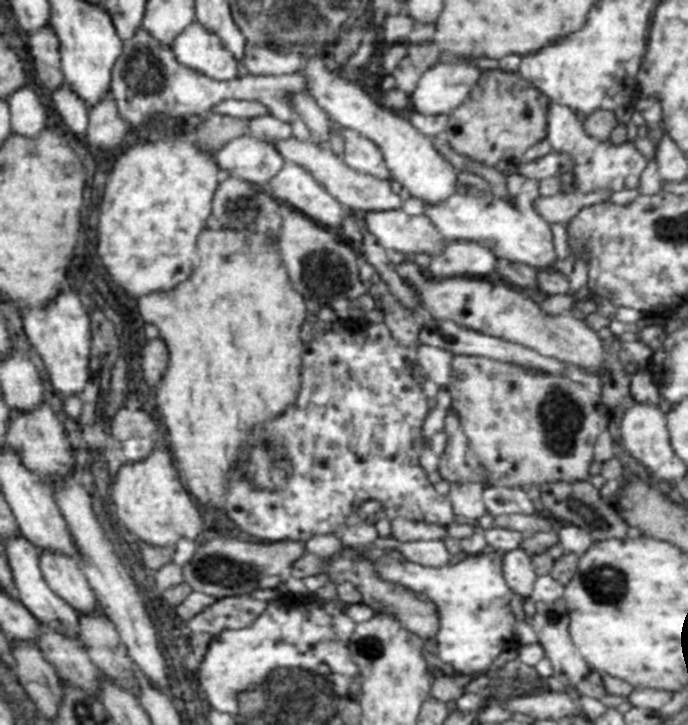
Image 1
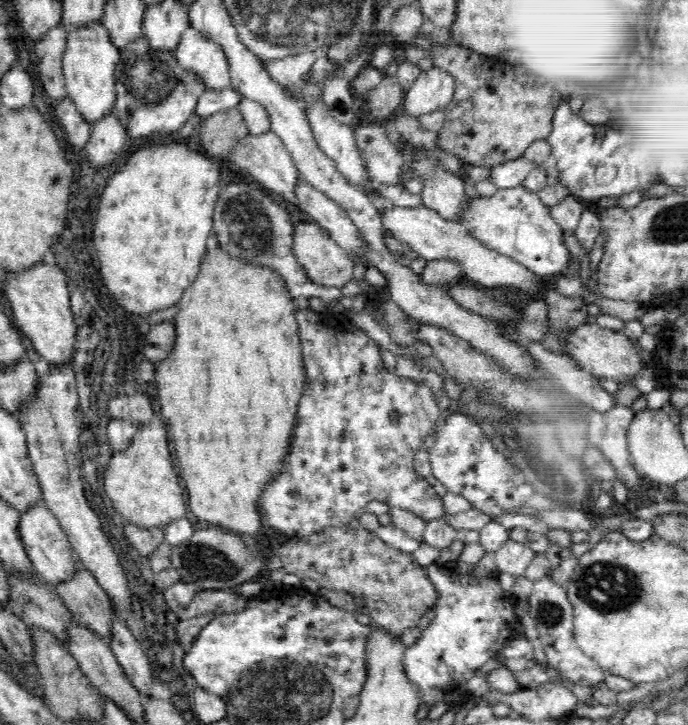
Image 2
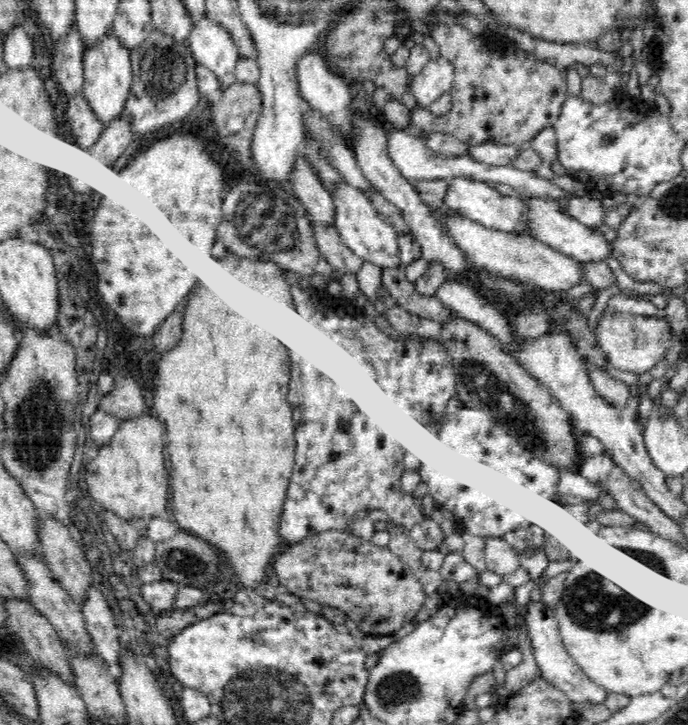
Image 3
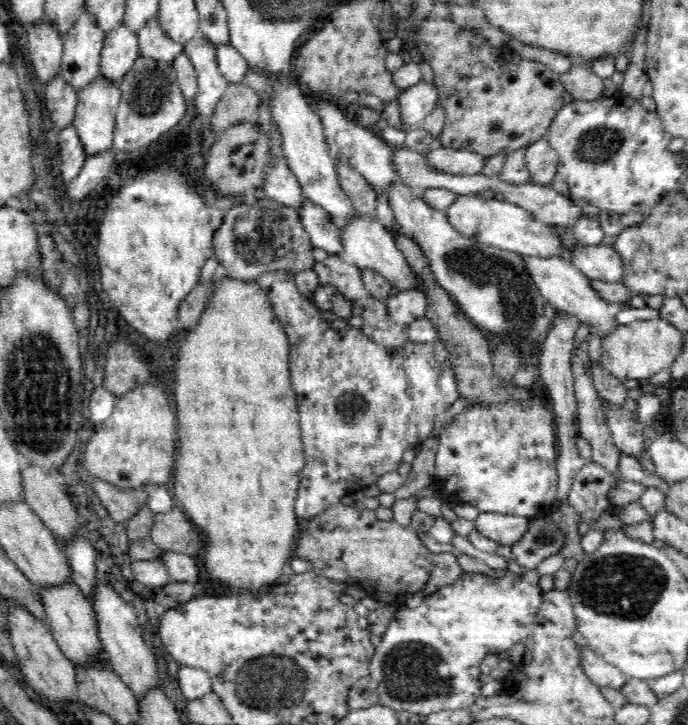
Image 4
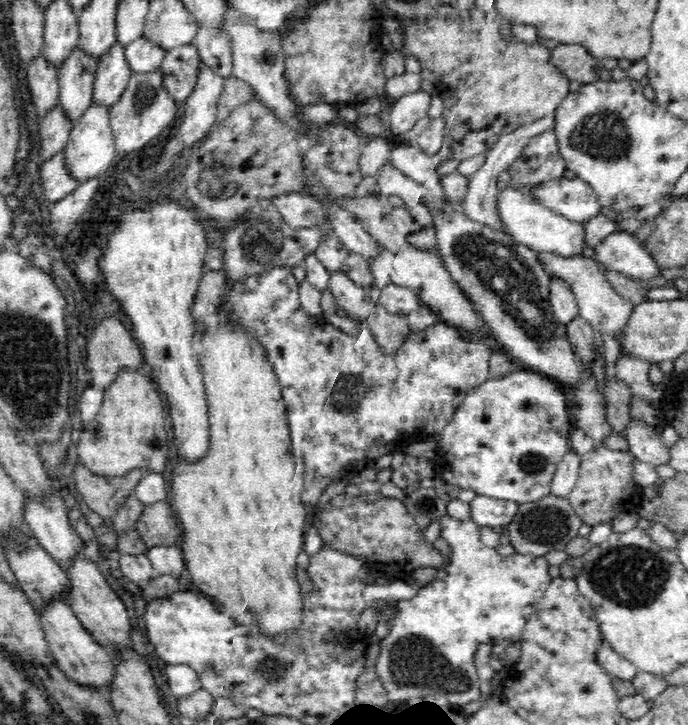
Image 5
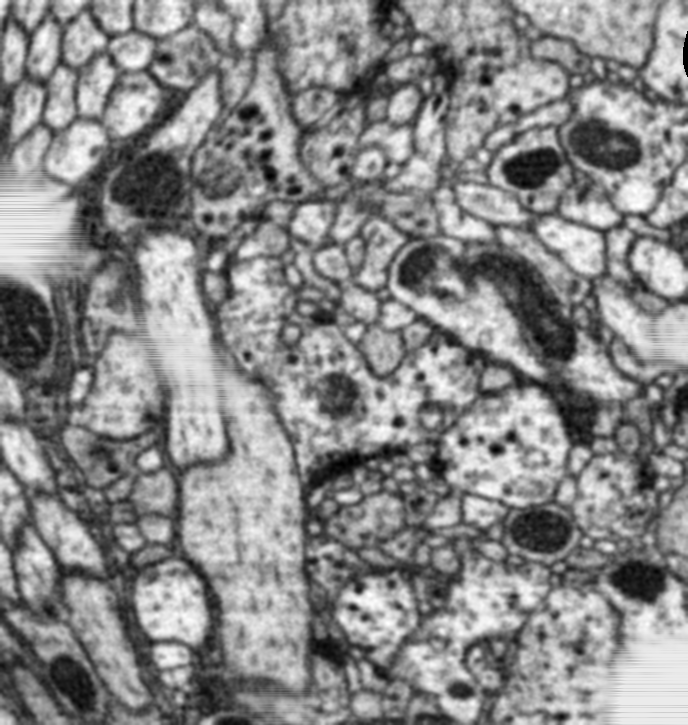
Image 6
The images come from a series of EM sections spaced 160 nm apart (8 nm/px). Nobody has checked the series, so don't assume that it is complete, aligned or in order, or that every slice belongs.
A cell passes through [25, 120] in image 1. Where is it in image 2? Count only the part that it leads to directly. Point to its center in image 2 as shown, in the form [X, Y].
[16, 87]

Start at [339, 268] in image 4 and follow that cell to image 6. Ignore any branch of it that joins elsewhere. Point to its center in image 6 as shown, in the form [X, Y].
[363, 304]

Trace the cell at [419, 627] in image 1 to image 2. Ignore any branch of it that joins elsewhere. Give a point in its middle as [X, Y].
[348, 559]

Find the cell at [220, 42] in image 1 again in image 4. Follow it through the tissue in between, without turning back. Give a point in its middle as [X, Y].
[205, 59]

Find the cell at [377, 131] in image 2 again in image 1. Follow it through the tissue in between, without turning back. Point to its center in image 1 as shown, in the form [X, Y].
[359, 155]

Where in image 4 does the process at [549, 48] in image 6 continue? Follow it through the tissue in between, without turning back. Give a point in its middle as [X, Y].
[581, 84]

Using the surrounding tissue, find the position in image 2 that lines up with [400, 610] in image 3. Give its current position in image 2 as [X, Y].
[413, 591]

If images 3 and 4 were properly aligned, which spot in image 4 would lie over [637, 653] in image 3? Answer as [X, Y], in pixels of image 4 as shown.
[647, 638]

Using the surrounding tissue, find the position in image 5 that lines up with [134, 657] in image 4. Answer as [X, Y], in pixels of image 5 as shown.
[131, 666]

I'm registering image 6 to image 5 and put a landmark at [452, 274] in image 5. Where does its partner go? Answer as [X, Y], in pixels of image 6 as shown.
[458, 285]

